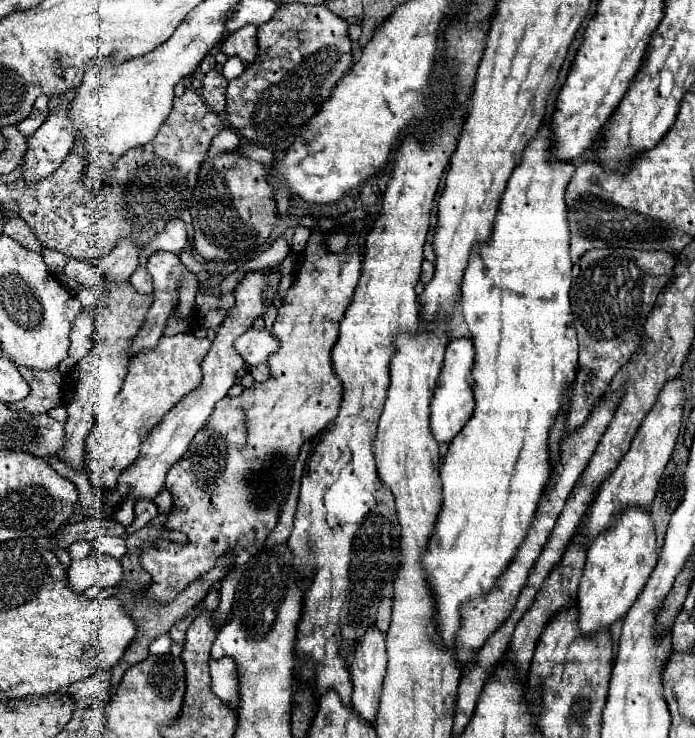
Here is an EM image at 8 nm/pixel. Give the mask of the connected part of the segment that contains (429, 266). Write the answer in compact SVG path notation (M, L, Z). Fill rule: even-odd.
M424 260L424 262L422 262L422 276L420 276L420 282L418 282L418 296L422 294L424 286L432 280L432 276L434 276L434 264Z

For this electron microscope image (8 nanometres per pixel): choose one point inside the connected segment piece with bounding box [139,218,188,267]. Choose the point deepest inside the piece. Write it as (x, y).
(172, 237)

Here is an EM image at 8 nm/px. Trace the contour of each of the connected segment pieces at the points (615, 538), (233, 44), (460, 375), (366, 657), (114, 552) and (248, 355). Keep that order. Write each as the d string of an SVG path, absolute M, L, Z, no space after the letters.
M626 510L622 518L602 538L594 538L586 554L586 568L582 582L578 586L578 606L580 606L580 630L582 634L598 632L600 628L612 626L620 620L630 606L636 602L638 594L646 586L652 570L656 566L656 532L650 512L646 510Z
M250 24L250 26L244 26L242 30L234 32L234 34L228 34L228 38L222 42L220 50L232 58L232 56L238 56L246 66L254 62L256 54L258 54L258 42L256 42L256 26Z
M458 338L458 340L450 340L448 348L446 348L446 356L444 356L444 366L438 378L438 388L436 394L432 398L430 410L430 426L432 426L432 434L438 442L446 442L450 444L454 440L454 436L464 428L464 424L470 420L472 410L474 410L474 394L472 388L468 384L468 374L472 370L472 362L474 362L474 344L470 338Z
M370 626L370 630L364 634L364 638L354 644L354 654L346 660L348 670L350 670L350 680L352 680L352 708L366 722L376 720L376 712L378 712L378 704L380 704L382 680L384 680L384 674L386 674L384 638L386 638L384 632L380 632L376 626Z
M100 536L98 540L94 540L94 548L98 552L114 556L114 558L122 558L122 554L126 552L124 538L120 538L120 536Z
M250 328L246 334L242 334L236 342L234 342L234 350L242 356L242 360L250 366L262 364L266 362L266 358L278 350L278 342L274 338L272 332L268 332L266 328L256 330Z

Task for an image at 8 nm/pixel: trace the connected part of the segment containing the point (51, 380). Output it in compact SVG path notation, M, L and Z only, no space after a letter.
M20 368L20 374L30 384L29 395L10 408L30 414L46 414L48 410L62 404L62 374L60 370L30 370Z

